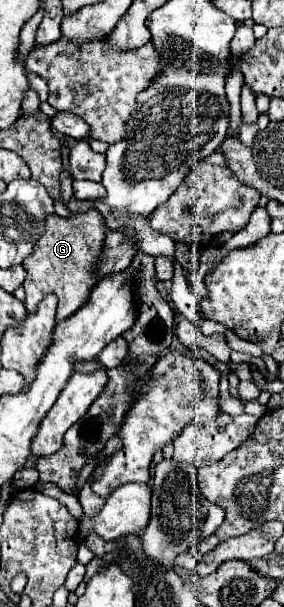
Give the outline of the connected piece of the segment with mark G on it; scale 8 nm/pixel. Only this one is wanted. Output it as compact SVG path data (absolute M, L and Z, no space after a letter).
M96 208L86 212L72 212L68 218L62 218L54 212L48 214L44 234L34 244L34 252L22 262L24 270L28 272L22 284L26 290L26 310L34 312L36 304L48 292L54 292L58 296L58 320L72 316L72 312L76 312L76 308L82 306L90 296L88 268L92 268L92 256L100 252L100 242L104 242L104 236L104 218Z

